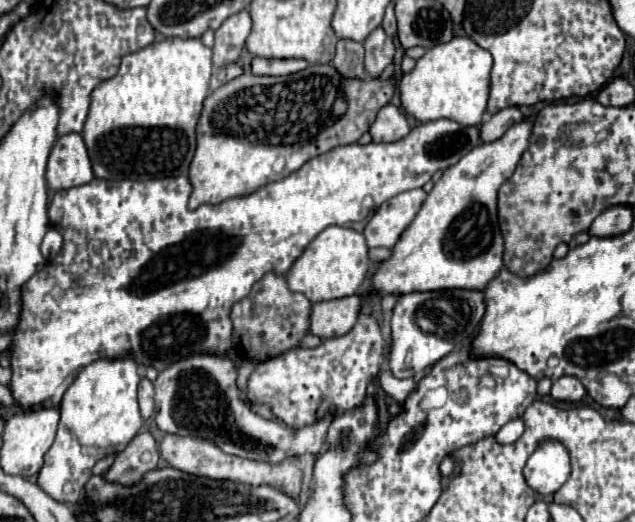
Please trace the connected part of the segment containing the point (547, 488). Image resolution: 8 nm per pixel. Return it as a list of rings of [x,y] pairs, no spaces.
[[[542,441],[528,457],[524,477],[540,495],[552,495],[570,477],[570,457],[562,443]]]

